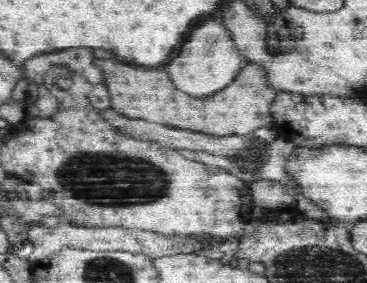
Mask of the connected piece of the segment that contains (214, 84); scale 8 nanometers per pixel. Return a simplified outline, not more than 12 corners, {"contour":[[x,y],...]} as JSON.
{"contour":[[212,19],[167,65],[177,89],[203,98],[246,64]]}

